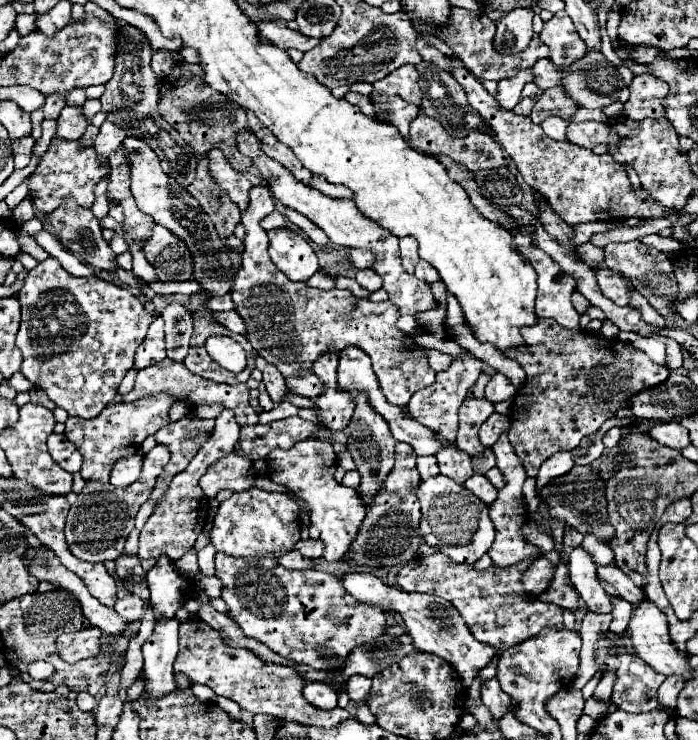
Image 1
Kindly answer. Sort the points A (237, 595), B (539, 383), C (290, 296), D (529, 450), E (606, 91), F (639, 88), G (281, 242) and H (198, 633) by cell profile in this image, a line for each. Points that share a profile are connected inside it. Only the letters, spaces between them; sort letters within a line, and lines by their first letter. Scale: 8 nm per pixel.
A
B D
C
E
F
G
H

